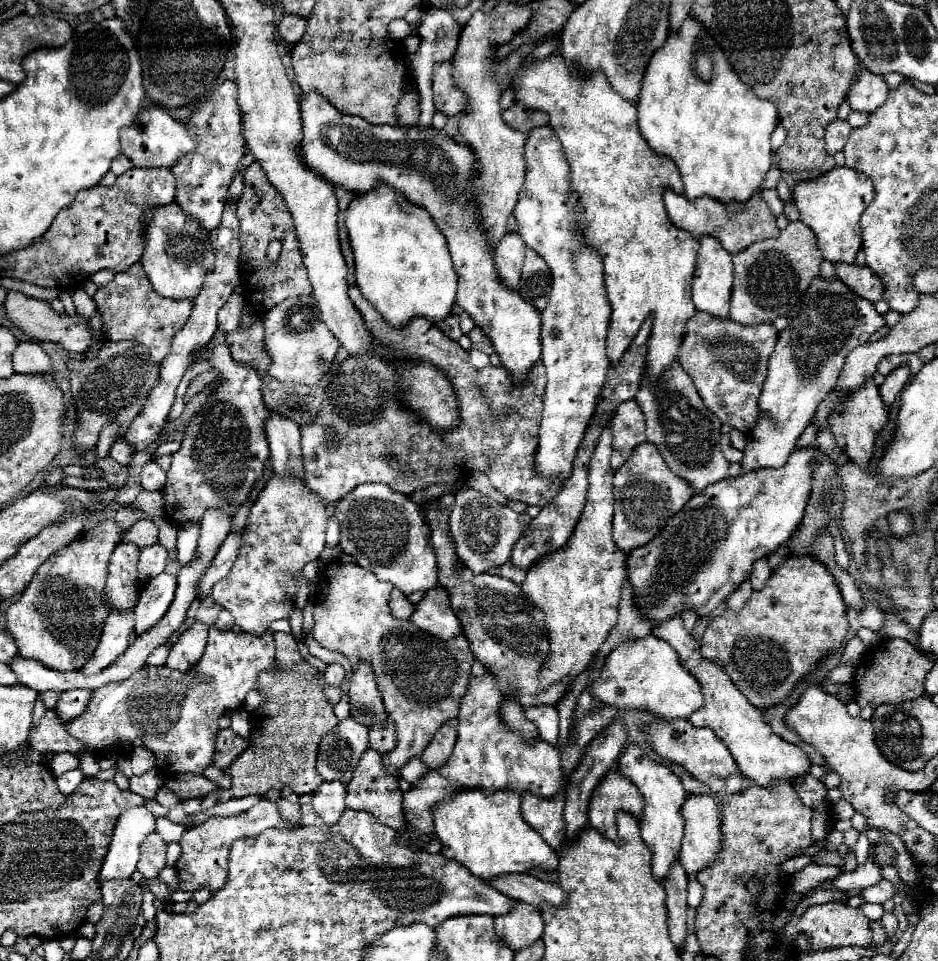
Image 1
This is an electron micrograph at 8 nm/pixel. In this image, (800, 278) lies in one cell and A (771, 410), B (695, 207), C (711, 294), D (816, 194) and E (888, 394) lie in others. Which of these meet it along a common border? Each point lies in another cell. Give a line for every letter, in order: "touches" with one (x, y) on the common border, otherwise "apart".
A: touches (802, 294)
B: touches (755, 242)
C: touches (731, 286)
D: touches (815, 236)
E: apart

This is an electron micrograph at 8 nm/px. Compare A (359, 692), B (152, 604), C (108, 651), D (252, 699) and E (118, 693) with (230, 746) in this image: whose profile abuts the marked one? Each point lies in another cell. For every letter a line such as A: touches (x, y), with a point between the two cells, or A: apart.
A: apart
B: apart
C: apart
D: apart
E: touches (214, 746)

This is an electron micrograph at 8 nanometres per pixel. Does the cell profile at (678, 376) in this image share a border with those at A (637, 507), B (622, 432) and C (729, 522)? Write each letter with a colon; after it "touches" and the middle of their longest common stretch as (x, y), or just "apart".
A: touches (669, 466)
B: touches (644, 418)
C: touches (709, 484)

